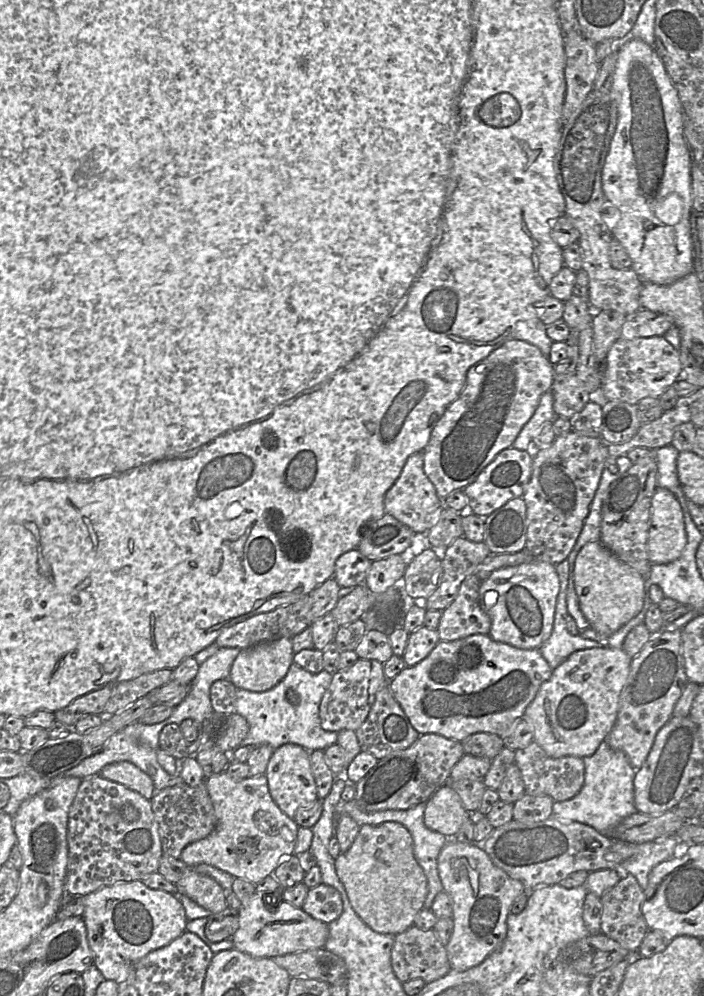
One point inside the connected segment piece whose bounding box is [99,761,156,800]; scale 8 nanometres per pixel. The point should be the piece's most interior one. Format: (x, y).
(126, 773)

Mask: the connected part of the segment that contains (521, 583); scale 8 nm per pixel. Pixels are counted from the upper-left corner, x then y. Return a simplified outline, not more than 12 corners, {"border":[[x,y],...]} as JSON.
{"border":[[534,559],[479,588],[490,637],[539,649],[551,636],[560,580]]}

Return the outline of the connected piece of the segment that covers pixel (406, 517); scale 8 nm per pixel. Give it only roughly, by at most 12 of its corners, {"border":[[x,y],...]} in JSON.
{"border":[[412,454],[385,493],[386,513],[426,534],[443,500]]}

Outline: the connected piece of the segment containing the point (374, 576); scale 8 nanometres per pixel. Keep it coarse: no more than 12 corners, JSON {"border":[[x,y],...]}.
{"border":[[408,556],[372,561],[364,585],[373,595],[399,585]]}

